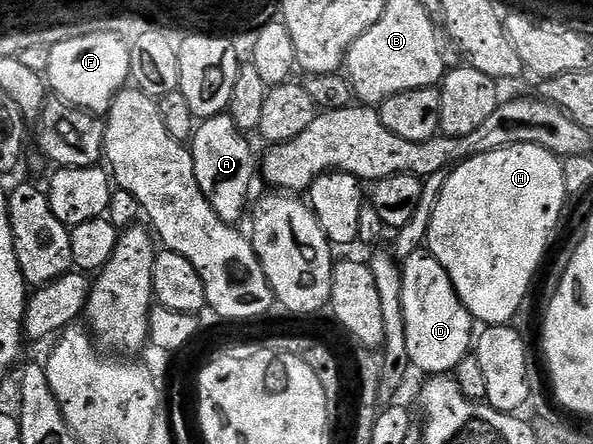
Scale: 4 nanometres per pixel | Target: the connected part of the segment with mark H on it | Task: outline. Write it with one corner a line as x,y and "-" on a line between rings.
519,144
518,146
499,148
495,152
487,152
474,158
468,158
466,162
460,162
458,166
449,171
449,179
443,185
438,203
435,204
435,212
429,221
427,250
435,260
439,260
439,264
443,264
447,276
451,276
451,284
455,288
455,292
461,297
462,304
469,309
469,313
478,323
485,326
504,326
514,321
513,317
520,312
521,305
524,304
525,297
528,296
529,289
533,286
533,277
536,276
537,269
540,268
541,261
544,260
545,253
549,250
549,241
552,240
553,233
556,232
557,225
561,222
561,213
565,210
565,202
569,201
567,180
563,178
562,159
547,148
535,144

